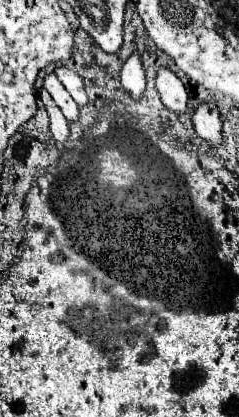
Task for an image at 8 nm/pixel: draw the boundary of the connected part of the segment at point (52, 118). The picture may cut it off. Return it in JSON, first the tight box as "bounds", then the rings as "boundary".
{"bounds":[39,88,69,142],"boundary":[[[45,88],[39,90],[39,98],[43,100],[47,114],[49,114],[49,130],[53,134],[53,138],[57,142],[65,142],[69,136],[69,122],[65,120],[63,112],[57,108],[57,104],[53,104],[53,98],[49,96],[49,92],[45,92]]]}

